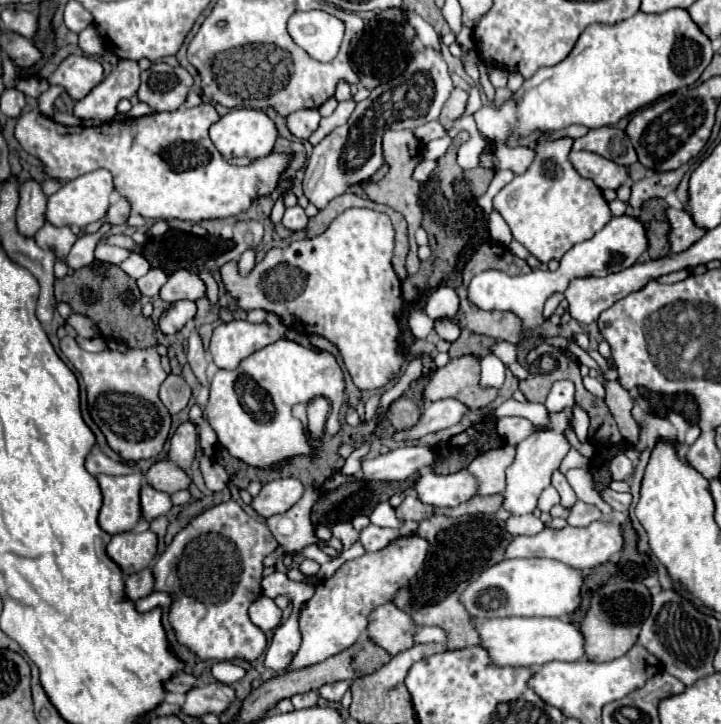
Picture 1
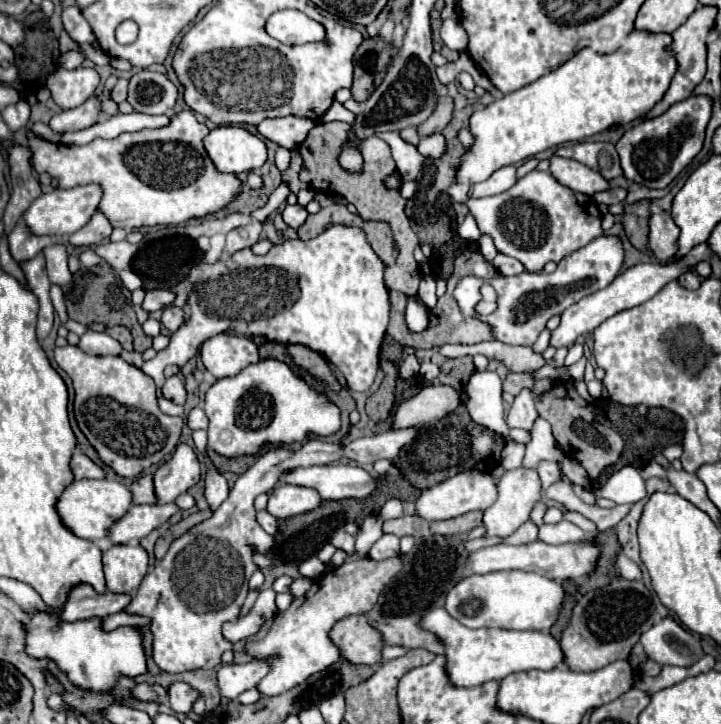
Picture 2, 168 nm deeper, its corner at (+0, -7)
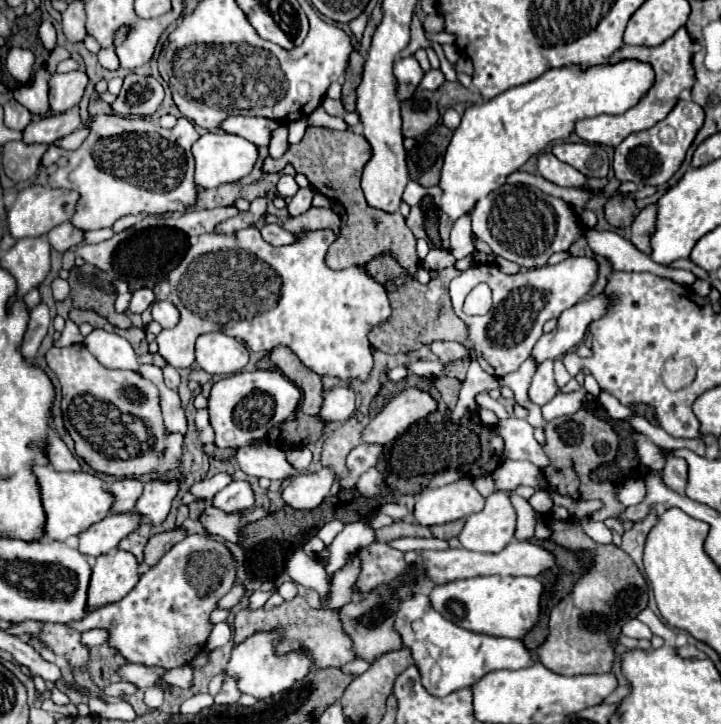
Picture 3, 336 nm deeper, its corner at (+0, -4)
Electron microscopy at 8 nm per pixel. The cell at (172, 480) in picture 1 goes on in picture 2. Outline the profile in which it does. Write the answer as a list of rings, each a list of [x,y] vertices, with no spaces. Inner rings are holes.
[[[144,474],[136,482],[132,482],[130,484],[130,490],[134,494],[134,504],[154,504],[156,502],[152,474]]]

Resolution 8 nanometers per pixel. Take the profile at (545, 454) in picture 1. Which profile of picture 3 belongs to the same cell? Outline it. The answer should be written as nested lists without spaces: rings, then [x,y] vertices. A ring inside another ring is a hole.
[[[494,491],[480,513],[466,517],[458,541],[468,551],[498,553],[512,539],[516,531],[516,511],[508,499],[510,491]]]

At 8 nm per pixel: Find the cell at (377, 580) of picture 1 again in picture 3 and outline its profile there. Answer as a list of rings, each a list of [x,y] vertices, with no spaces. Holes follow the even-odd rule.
[[[256,633],[232,651],[232,657],[230,657],[224,673],[228,677],[236,679],[236,687],[240,693],[252,695],[256,699],[266,699],[266,697],[272,697],[276,693],[290,689],[296,681],[300,681],[308,675],[308,671],[312,669],[310,657],[304,657],[300,651],[278,657],[278,655],[274,655],[276,643],[278,643],[276,633]]]

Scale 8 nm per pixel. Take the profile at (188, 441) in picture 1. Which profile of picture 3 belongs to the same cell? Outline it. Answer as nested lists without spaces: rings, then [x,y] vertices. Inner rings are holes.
[[[150,481],[144,485],[144,493],[136,501],[132,513],[140,513],[144,517],[144,523],[148,525],[160,525],[168,517],[176,493],[178,493],[178,481],[170,483]]]

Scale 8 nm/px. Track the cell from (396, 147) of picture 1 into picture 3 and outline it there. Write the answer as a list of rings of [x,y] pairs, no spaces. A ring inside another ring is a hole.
[[[308,127],[304,139],[296,145],[290,145],[280,159],[266,157],[262,163],[262,171],[278,173],[284,169],[286,163],[290,163],[298,173],[304,173],[310,179],[310,185],[316,191],[320,191],[328,199],[332,197],[344,205],[346,215],[348,215],[346,225],[340,229],[340,233],[336,235],[336,241],[330,245],[328,253],[326,253],[326,265],[330,269],[362,265],[362,263],[368,263],[370,259],[374,259],[376,255],[388,251],[390,255],[394,255],[400,261],[400,265],[408,273],[416,275],[416,269],[420,265],[420,261],[416,257],[416,239],[414,239],[412,231],[406,227],[404,217],[400,213],[390,215],[384,211],[370,209],[364,201],[364,195],[360,189],[360,175],[362,175],[362,167],[368,159],[370,159],[370,145],[362,135],[358,135],[354,131],[332,131],[326,127]]]

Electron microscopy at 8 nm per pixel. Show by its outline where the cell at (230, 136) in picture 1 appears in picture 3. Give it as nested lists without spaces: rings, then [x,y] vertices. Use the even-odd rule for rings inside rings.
[[[206,133],[192,145],[194,155],[194,183],[198,189],[216,189],[224,183],[234,183],[246,177],[258,161],[258,149],[250,141],[230,133]]]

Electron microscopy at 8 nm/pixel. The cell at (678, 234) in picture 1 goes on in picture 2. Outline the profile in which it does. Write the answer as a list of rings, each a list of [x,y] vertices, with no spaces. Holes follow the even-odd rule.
[[[670,212],[652,214],[650,218],[650,248],[658,262],[668,262],[676,254],[676,240],[680,236],[680,228],[672,220]]]

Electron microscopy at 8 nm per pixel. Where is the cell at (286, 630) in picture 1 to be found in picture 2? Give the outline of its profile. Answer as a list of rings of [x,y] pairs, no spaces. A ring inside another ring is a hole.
[[[252,660],[248,664],[228,664],[218,670],[218,686],[222,696],[236,700],[244,690],[254,688],[268,672],[268,664],[260,664],[260,660]]]

